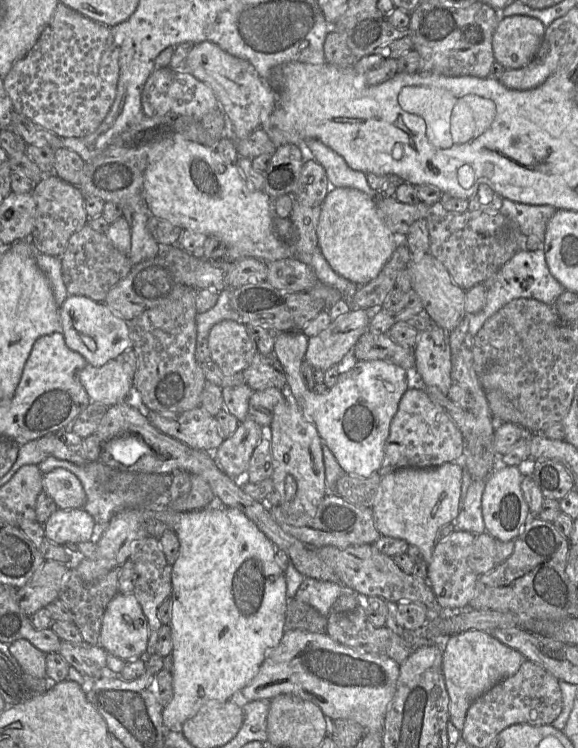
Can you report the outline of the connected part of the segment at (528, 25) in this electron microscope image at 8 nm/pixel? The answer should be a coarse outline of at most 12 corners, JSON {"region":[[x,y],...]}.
{"region":[[526,15],[500,17],[492,37],[505,70],[535,57],[545,28]]}

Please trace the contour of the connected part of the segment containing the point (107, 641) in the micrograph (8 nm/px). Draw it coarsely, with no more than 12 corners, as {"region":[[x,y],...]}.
{"region":[[117,593],[99,645],[145,658],[148,620],[133,593]]}

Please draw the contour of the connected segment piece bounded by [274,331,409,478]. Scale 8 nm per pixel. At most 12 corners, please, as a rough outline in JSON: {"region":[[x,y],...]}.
{"region":[[279,332],[287,391],[345,473],[378,473],[407,372],[360,360],[323,395],[308,337]]}

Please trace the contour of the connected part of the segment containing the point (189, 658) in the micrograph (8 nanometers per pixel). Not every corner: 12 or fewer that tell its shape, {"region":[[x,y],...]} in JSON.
{"region":[[177,514],[167,730],[252,682],[286,631],[277,548]]}

